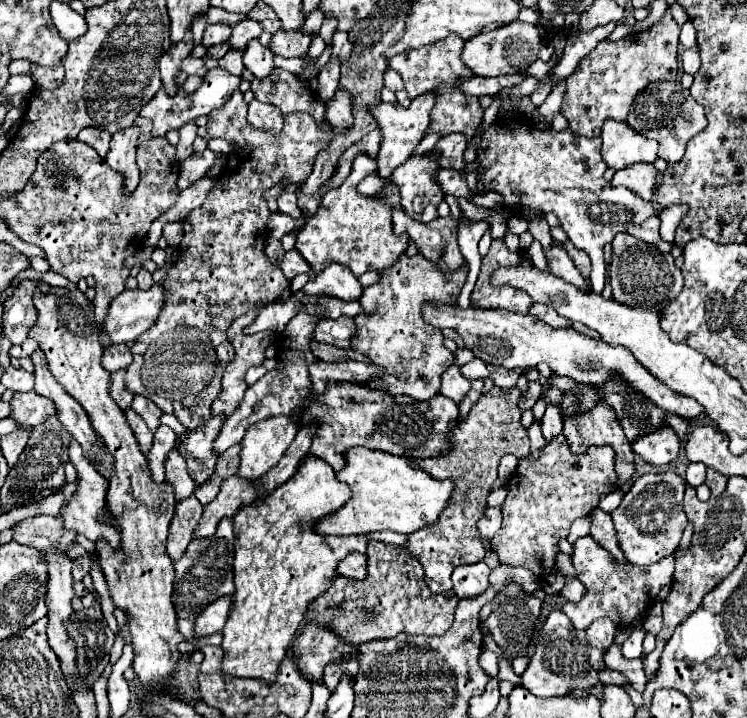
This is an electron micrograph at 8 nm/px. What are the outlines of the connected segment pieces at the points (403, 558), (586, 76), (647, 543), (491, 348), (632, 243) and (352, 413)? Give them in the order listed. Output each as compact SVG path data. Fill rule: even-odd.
M369 540L367 558L367 578L345 580L339 590L333 590L331 586L309 606L307 620L321 620L323 624L335 628L335 632L339 632L347 642L355 644L377 638L393 638L399 632L443 636L451 628L459 598L453 590L447 594L433 594L423 578L423 568L417 558L409 556L409 552L403 548L377 540ZM363 610L375 610L377 616L373 620L367 620Z
M669 10L665 16L645 32L627 34L625 38L611 42L603 40L581 58L575 72L567 78L567 90L563 96L561 114L569 120L569 128L587 138L599 136L607 118L625 120L633 110L635 98L651 82L675 82L677 80L677 46L679 46L679 24L671 18Z
M675 472L643 474L625 492L621 506L611 514L611 518L617 528L625 558L631 564L649 566L677 550L681 534L687 526L687 516L683 512L683 492L685 480Z
M429 304L425 306L425 320L441 330L455 328L465 340L465 346L469 346L473 354L485 360L487 364L499 364L509 370L515 368L525 370L537 366L539 362L547 362L555 374L573 378L581 384L595 384L595 386L603 386L611 378L621 378L665 412L683 418L695 418L703 412L703 408L693 398L681 396L665 388L655 376L649 376L649 372L645 372L645 368L637 364L635 356L631 356L631 352L625 346L609 346L603 340L587 338L585 334L579 334L573 328L555 330L533 316L523 316L507 310L473 310L473 308L459 310L457 306L433 308Z
M621 232L613 238L613 262L611 262L611 288L613 300L631 306L645 308L661 314L683 290L681 270L673 264L671 254L663 254L655 244L645 244L643 240Z
M329 384L317 400L305 404L301 418L293 420L297 424L317 422L309 452L323 458L335 472L339 472L347 464L345 452L357 446L417 460L445 456L445 452L451 452L451 432L459 422L459 408L443 394L419 402L411 396L393 396L383 390L365 388L365 384Z

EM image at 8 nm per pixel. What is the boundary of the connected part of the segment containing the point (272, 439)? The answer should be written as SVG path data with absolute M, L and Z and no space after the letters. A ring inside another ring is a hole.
M271 416L247 428L241 444L239 476L257 480L267 474L285 454L297 434L297 424L289 416Z

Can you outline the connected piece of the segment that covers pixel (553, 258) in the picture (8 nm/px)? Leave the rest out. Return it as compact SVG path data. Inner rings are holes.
M551 246L547 250L547 258L549 258L551 274L555 274L555 276L563 278L565 282L577 286L581 292L591 292L589 282L583 278L583 274L577 270L573 260L569 258L569 254L561 246Z

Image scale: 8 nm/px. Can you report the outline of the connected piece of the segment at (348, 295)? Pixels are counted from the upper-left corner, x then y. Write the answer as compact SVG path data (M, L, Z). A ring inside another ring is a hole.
M331 264L317 274L311 272L309 282L301 290L307 296L333 296L345 302L353 302L359 300L363 286L353 276L353 272L349 272L349 268L341 264Z

